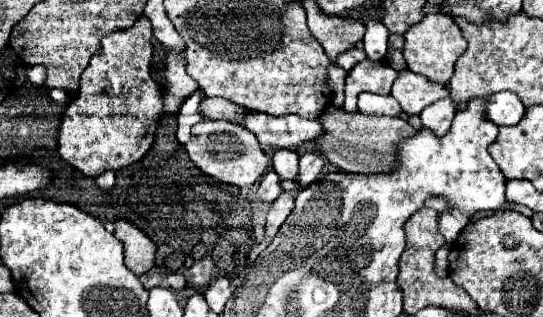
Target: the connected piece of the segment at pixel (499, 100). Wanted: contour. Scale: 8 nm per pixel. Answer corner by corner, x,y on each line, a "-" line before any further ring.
497,92
485,100
483,116
495,126
513,126
523,118
523,104
513,92

